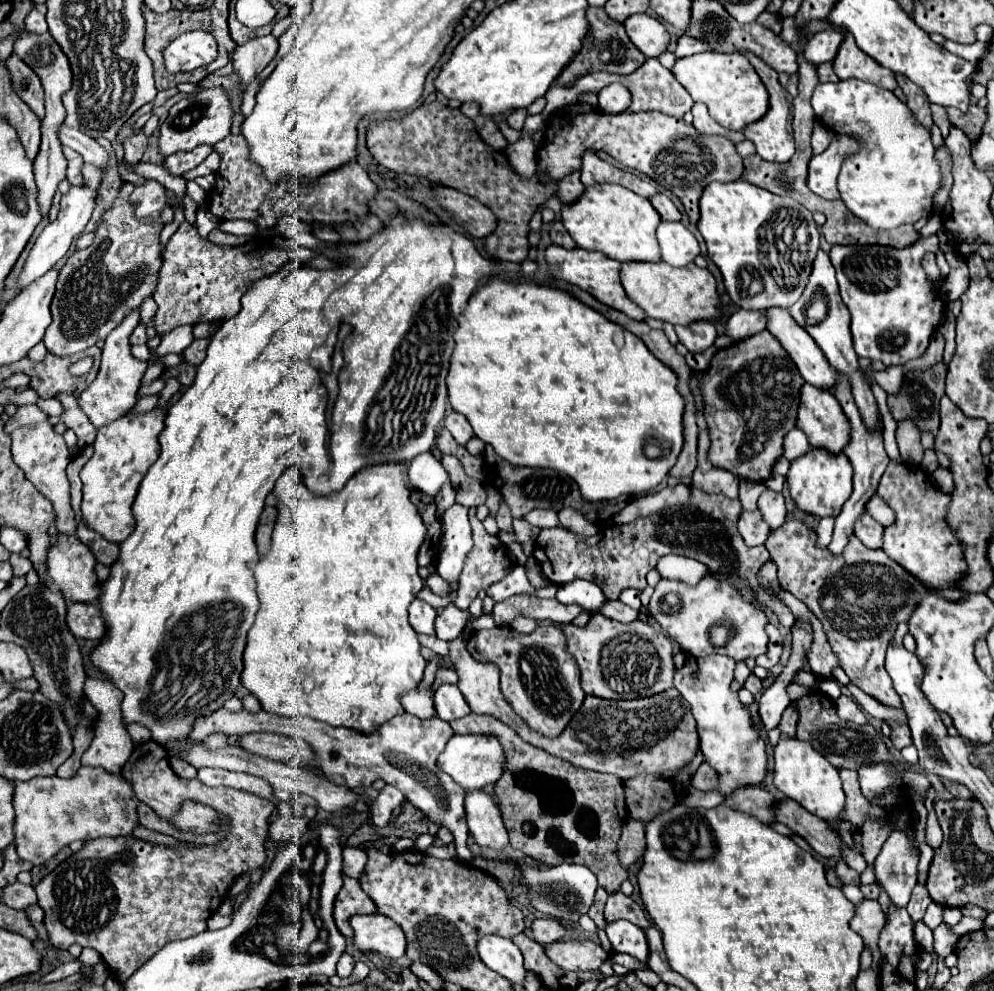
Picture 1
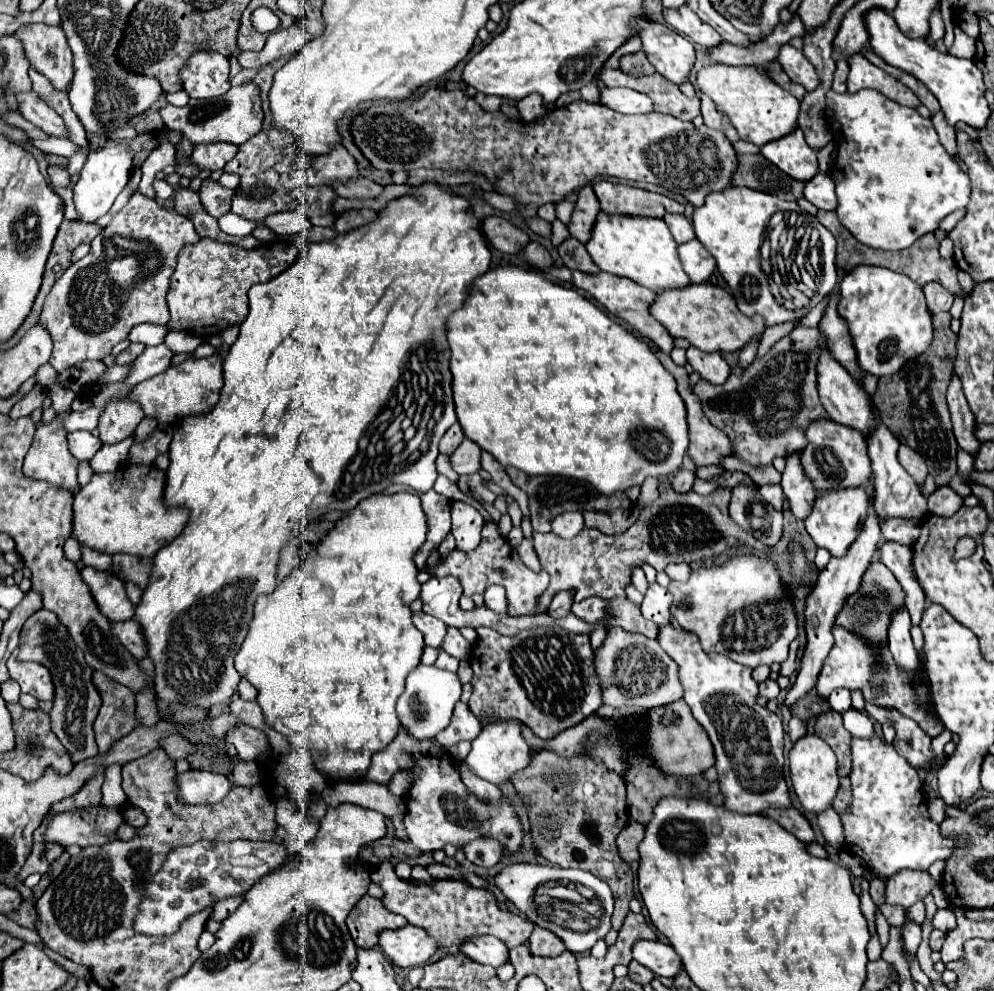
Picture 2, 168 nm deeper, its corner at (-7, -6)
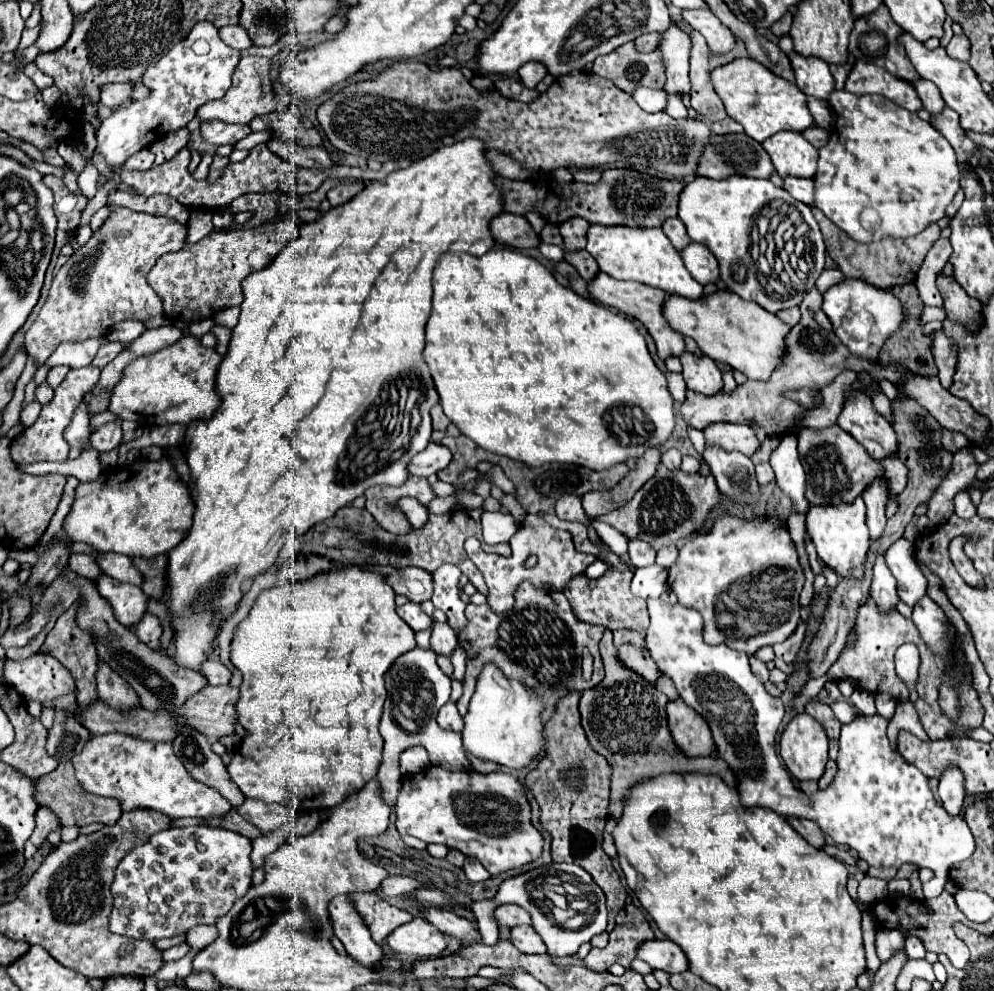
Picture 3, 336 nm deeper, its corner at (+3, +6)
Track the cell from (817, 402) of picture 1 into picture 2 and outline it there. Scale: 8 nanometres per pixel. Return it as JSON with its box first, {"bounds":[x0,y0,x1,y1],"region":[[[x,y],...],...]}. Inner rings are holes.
{"bounds":[802,419,872,491],"region":[[[832,419],[816,421],[806,431],[808,447],[802,451],[802,465],[806,475],[812,479],[816,491],[836,491],[850,487],[866,487],[872,469],[870,457],[866,453],[866,441],[854,429],[846,425],[836,425]]]}

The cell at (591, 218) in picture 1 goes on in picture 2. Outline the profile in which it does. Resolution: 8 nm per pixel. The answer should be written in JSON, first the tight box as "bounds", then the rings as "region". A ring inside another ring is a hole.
{"bounds":[586,213,692,293],"region":[[[600,213],[586,249],[592,261],[602,271],[632,279],[634,283],[648,287],[656,293],[668,289],[684,289],[692,285],[690,277],[680,265],[678,245],[672,233],[668,233],[664,221],[656,221],[650,217],[608,217],[606,213]]]}

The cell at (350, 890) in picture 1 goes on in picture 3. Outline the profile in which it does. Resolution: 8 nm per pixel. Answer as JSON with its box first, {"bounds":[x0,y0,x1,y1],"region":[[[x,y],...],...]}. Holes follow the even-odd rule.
{"bounds":[350,893,412,943],"region":[[[352,893],[350,901],[356,907],[356,911],[360,913],[360,917],[364,919],[364,923],[370,929],[370,935],[376,943],[382,943],[388,933],[392,933],[398,925],[412,919],[412,913],[390,905],[376,893]]]}

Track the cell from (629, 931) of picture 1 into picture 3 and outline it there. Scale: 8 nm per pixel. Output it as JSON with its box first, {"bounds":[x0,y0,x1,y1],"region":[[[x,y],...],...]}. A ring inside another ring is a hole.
{"bounds":[638,939,688,973],"region":[[[670,939],[644,941],[638,947],[638,959],[646,961],[652,969],[662,969],[666,973],[682,973],[688,969],[688,959],[684,951]]]}

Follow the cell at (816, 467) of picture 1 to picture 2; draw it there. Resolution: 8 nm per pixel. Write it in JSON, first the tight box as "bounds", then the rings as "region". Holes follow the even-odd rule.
{"bounds":[804,489,870,557],"region":[[[842,489],[840,493],[818,493],[812,513],[804,521],[806,531],[810,533],[814,543],[818,547],[828,549],[832,557],[844,557],[850,545],[856,541],[858,529],[864,525],[868,517],[868,505],[870,505],[870,497],[864,489]]]}

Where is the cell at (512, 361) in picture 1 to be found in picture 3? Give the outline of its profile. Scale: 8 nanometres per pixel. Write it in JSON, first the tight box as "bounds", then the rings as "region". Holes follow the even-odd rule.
{"bounds":[424,249,676,471],"region":[[[492,249],[482,257],[474,257],[468,253],[450,253],[444,255],[436,269],[434,269],[434,299],[432,299],[432,313],[426,323],[426,349],[424,359],[430,365],[430,373],[434,377],[440,405],[446,417],[468,435],[478,447],[506,455],[510,459],[522,461],[526,465],[538,467],[544,463],[572,463],[582,465],[592,471],[606,471],[618,463],[626,463],[628,459],[638,459],[646,449],[654,449],[664,445],[676,427],[674,419],[674,399],[670,397],[666,377],[652,361],[646,341],[640,331],[618,313],[608,311],[606,307],[576,295],[570,287],[560,285],[549,268],[544,267],[536,259],[512,251],[512,249]]]}

